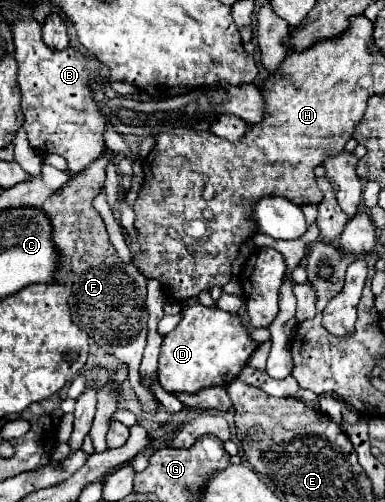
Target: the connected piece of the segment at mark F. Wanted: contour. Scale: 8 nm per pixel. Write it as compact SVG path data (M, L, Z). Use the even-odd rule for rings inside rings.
M104 150L100 158L78 172L64 188L56 190L44 204L42 210L48 214L54 226L54 244L62 254L56 282L72 288L70 312L72 322L96 340L100 348L114 354L120 362L128 364L128 378L136 390L144 410L156 410L156 398L150 390L140 384L140 362L146 346L146 278L134 264L122 264L114 246L108 240L106 226L92 200L100 194L106 180L106 166L112 164L116 154Z

